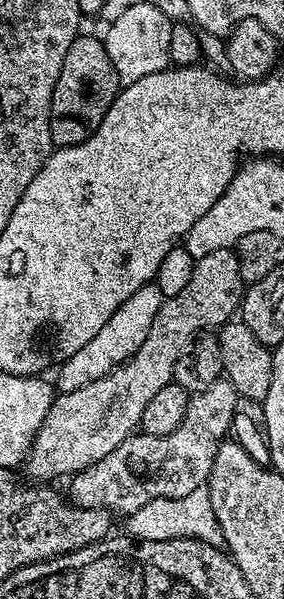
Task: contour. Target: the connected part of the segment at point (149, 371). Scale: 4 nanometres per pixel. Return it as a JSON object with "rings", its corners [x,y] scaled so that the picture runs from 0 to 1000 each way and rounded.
{"rings":[[[820,416],[743,419],[743,426],[690,431],[673,472],[658,472],[630,492],[570,501],[532,539],[532,553],[518,553],[518,566],[504,566],[468,596],[451,596],[377,626],[306,639],[306,646],[204,654],[190,661],[173,691],[137,713],[81,776],[81,783],[116,795],[106,798],[130,806],[173,806],[183,796],[292,786],[320,773],[349,773],[363,760],[391,760],[419,740],[472,728],[518,673],[609,636],[616,606],[669,571],[711,553],[750,553],[789,543],[845,518],[852,501],[849,447]]]}

